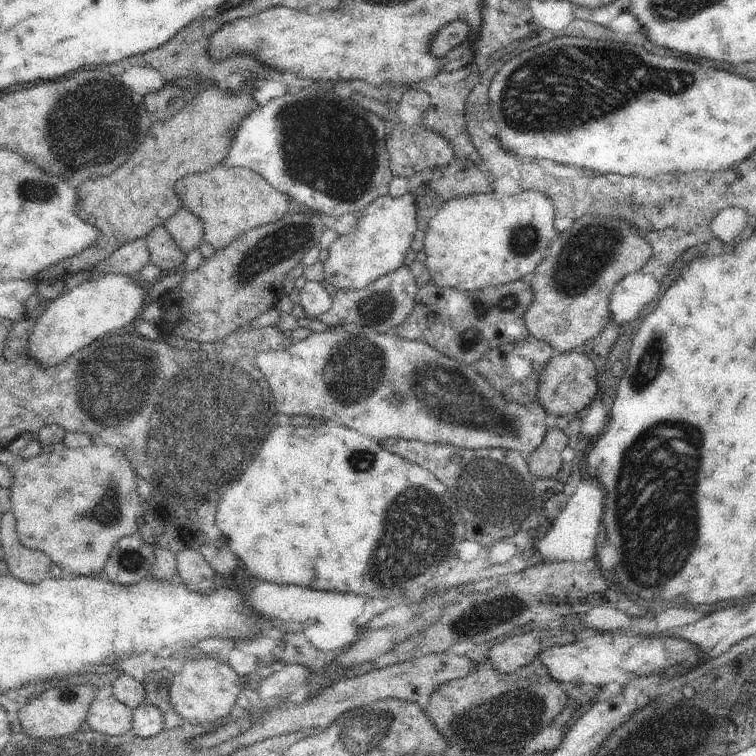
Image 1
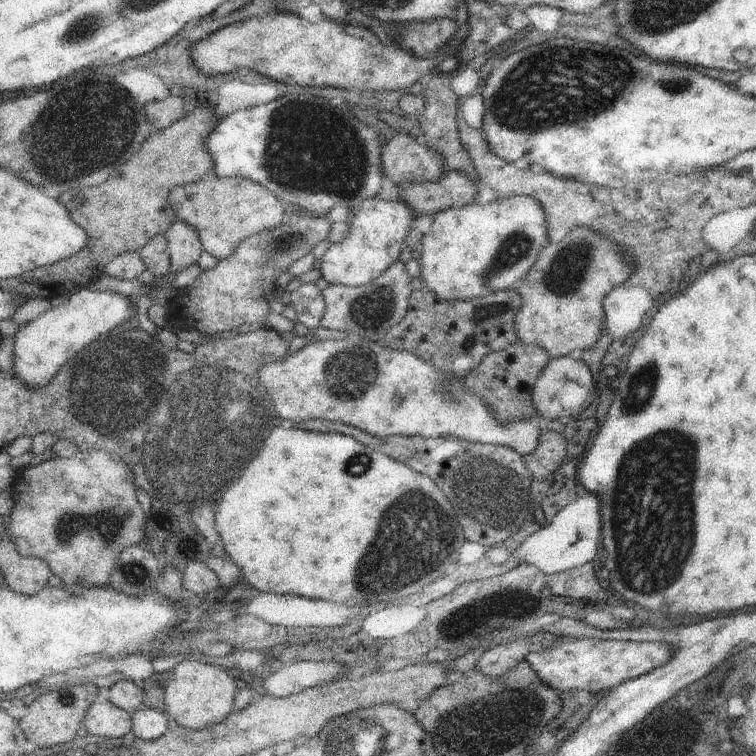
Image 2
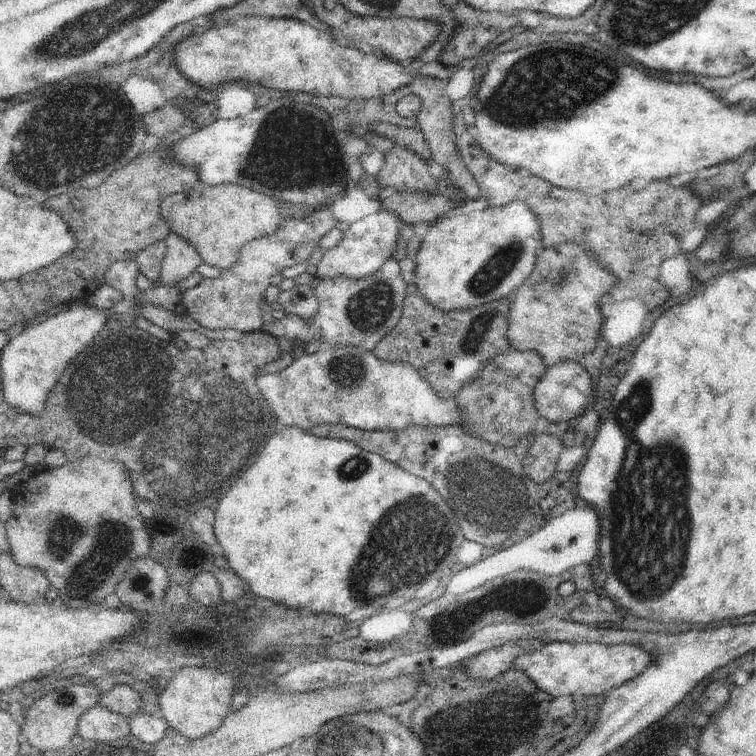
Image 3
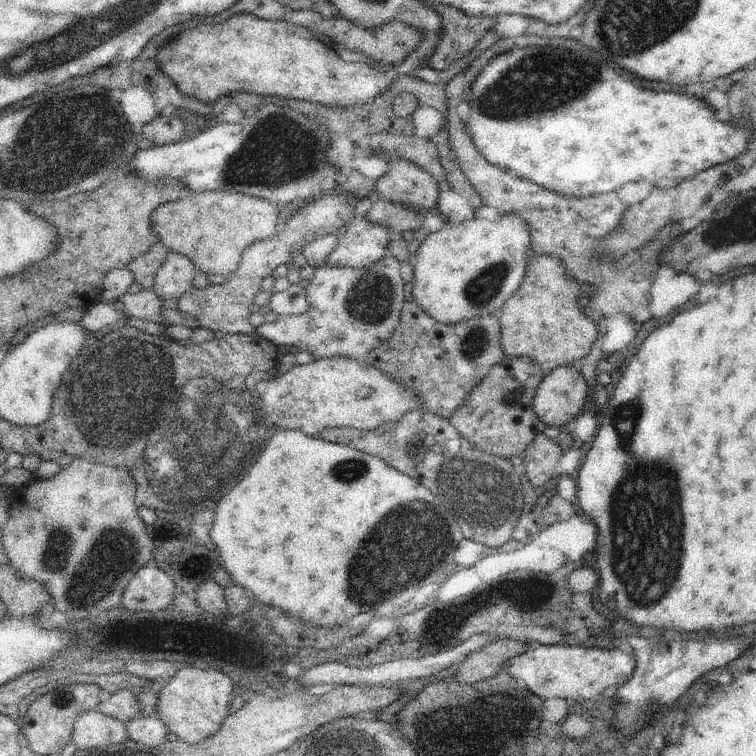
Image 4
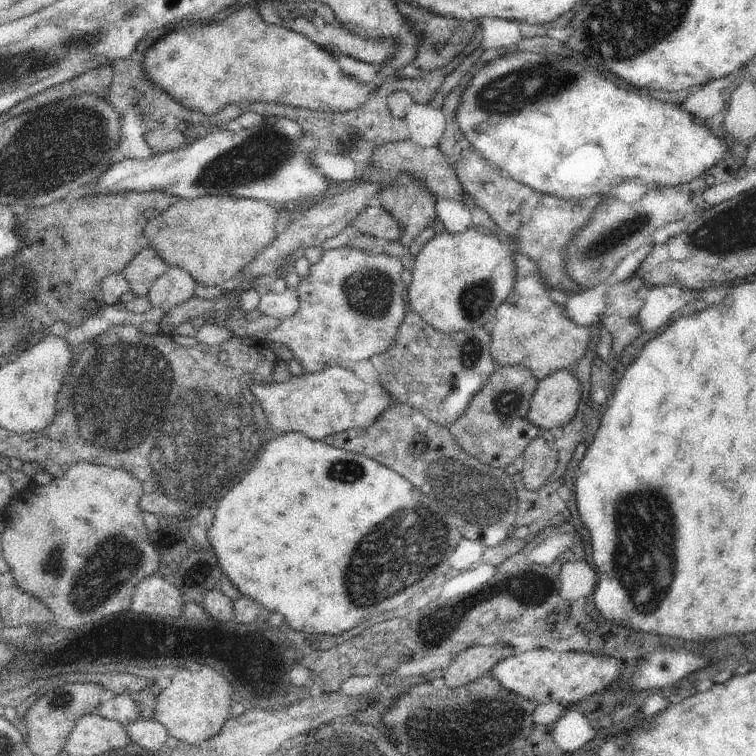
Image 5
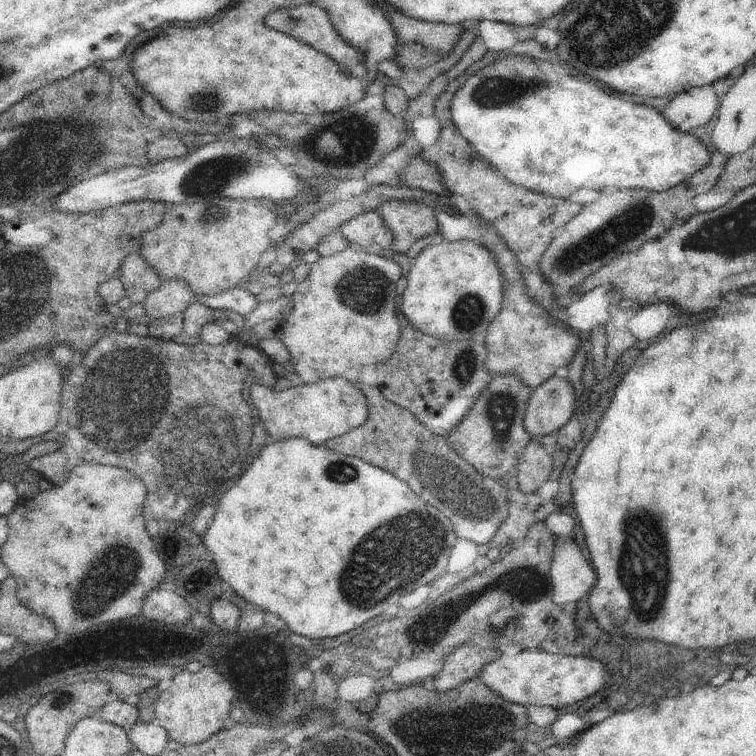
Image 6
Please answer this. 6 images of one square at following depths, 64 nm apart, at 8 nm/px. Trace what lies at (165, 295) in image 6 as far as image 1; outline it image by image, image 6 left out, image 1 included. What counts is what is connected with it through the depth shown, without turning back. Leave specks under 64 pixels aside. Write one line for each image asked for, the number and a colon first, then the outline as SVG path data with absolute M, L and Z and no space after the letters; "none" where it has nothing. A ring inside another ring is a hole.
1: M179 206L177 212L165 220L165 228L171 232L175 244L185 250L185 254L199 246L199 240L203 238L201 218L183 206Z
2: M177 220L169 226L169 230L165 232L167 238L167 250L169 250L169 258L171 258L171 266L167 272L167 278L173 280L177 276L177 272L181 272L185 266L197 262L199 252L201 252L201 238L197 228L193 228L191 224Z
3: M169 232L169 236L165 240L167 240L167 254L163 260L161 276L155 282L159 286L177 284L189 272L197 270L197 266L201 264L201 256L199 256L197 248L191 242L187 242L183 236Z
4: M171 252L167 254L167 260L163 262L163 266L157 270L155 282L151 286L153 294L157 294L159 302L163 302L165 298L171 300L183 300L185 292L189 292L191 280L197 276L197 266L195 262L179 252Z
5: M167 266L167 270L153 282L147 296L155 308L171 312L193 296L193 288L195 280L187 270L179 266Z

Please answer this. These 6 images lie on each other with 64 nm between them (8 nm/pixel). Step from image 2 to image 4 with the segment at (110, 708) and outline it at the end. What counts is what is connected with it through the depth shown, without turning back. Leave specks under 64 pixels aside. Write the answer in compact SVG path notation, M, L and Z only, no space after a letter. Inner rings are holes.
M91 710L75 722L71 740L77 744L77 750L101 750L127 742L129 734L121 720Z

